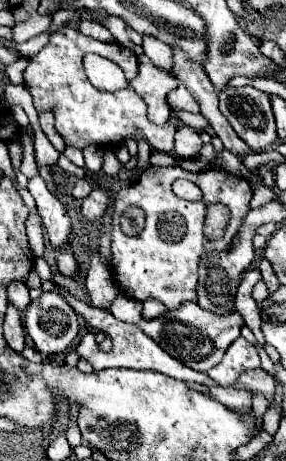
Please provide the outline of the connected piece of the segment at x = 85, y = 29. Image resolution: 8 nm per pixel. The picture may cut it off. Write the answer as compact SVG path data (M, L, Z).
M87 20L87 24L81 24L77 30L81 34L85 34L85 36L91 36L91 38L97 38L97 40L103 40L103 42L113 42L111 32L103 24L99 24L99 22Z

